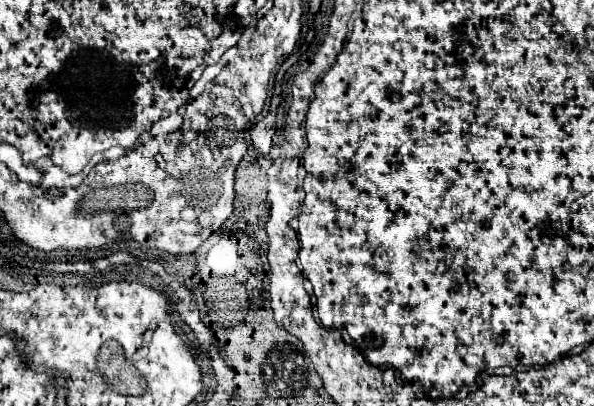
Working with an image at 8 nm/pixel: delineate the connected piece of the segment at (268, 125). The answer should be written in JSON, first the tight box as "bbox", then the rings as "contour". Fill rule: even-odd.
{"bbox":[251,111,275,155],"contour":[[[273,111],[261,121],[261,123],[255,123],[251,129],[251,139],[253,139],[253,147],[259,155],[267,155],[269,149],[271,149],[271,141],[273,141],[273,135],[275,135],[275,117],[273,117]]]}

